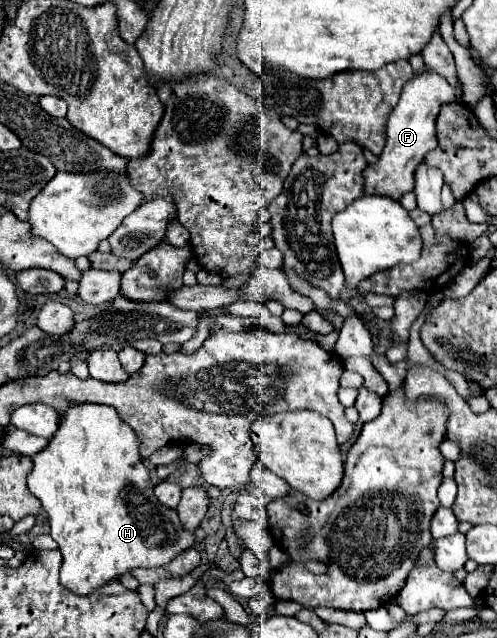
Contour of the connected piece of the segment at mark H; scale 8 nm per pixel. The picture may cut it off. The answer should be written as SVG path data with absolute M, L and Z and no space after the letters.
M71 404L67 406L65 412L59 412L59 428L57 432L49 438L49 444L37 452L33 458L33 468L27 476L27 486L31 490L31 494L35 494L43 506L43 510L47 512L49 518L49 526L51 526L51 538L59 544L59 550L63 554L63 566L61 566L61 582L63 586L67 586L71 592L75 594L91 594L95 592L99 586L103 586L105 582L117 578L123 572L129 572L131 568L157 568L167 564L171 558L175 558L175 554L187 550L193 546L195 536L191 532L185 532L179 526L179 518L177 512L171 508L163 508L163 504L159 504L159 500L153 496L153 484L149 480L149 470L145 468L141 456L139 456L139 438L135 434L135 430L131 430L131 426L127 426L115 408L111 406L103 406L103 404Z

